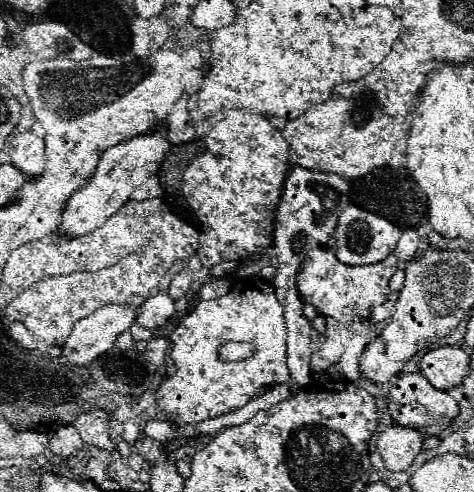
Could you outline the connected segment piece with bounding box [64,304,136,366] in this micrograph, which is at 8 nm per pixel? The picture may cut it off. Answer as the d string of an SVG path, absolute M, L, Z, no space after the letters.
M104 304L104 306L100 306L98 310L94 310L92 314L82 318L74 326L74 330L72 330L72 334L70 334L70 338L68 338L66 346L64 346L64 356L76 366L90 364L100 354L110 350L116 344L116 340L120 338L120 334L130 330L134 320L136 320L136 308L132 308L128 304Z

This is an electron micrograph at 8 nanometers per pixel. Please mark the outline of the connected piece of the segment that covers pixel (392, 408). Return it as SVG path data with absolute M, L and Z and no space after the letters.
M418 372L416 374L402 374L400 378L396 378L390 392L388 392L386 404L388 404L390 416L396 424L418 428L420 432L430 432L430 434L440 432L458 414L456 400L448 392L432 388L432 384L428 384L428 380Z

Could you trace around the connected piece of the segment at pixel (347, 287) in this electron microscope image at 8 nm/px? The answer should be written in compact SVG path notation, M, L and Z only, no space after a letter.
M320 246L306 256L296 280L296 288L304 302L316 306L322 312L322 316L326 318L326 336L328 336L330 332L342 330L352 322L362 322L368 308L388 302L388 296L392 292L388 288L388 282L396 270L396 264L398 264L398 258L390 254L388 258L376 264L348 266L338 262L328 248Z

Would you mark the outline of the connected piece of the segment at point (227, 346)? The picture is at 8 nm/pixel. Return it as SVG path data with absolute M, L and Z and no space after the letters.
M224 342L218 348L218 358L224 362L238 362L238 360L246 360L250 356L256 354L256 346L248 344L248 342Z

